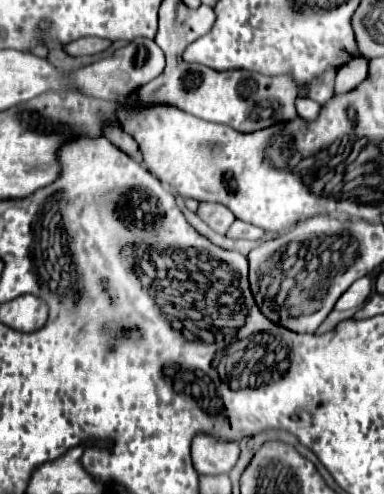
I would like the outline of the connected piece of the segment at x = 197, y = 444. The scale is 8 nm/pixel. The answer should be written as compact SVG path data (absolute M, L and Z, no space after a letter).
M197 434L191 442L191 458L199 474L227 474L235 466L237 456L237 442L221 442L209 434Z

